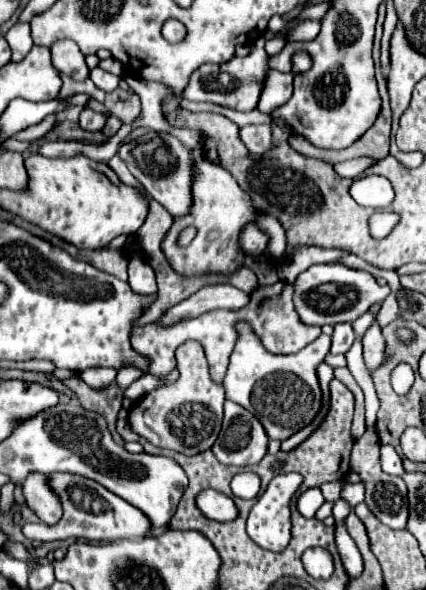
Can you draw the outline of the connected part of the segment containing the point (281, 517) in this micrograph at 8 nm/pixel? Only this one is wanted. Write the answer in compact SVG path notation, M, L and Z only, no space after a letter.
M281 473L275 475L267 487L267 491L257 499L255 507L247 519L247 535L263 549L283 551L291 541L291 497L303 483L303 475L299 473Z

